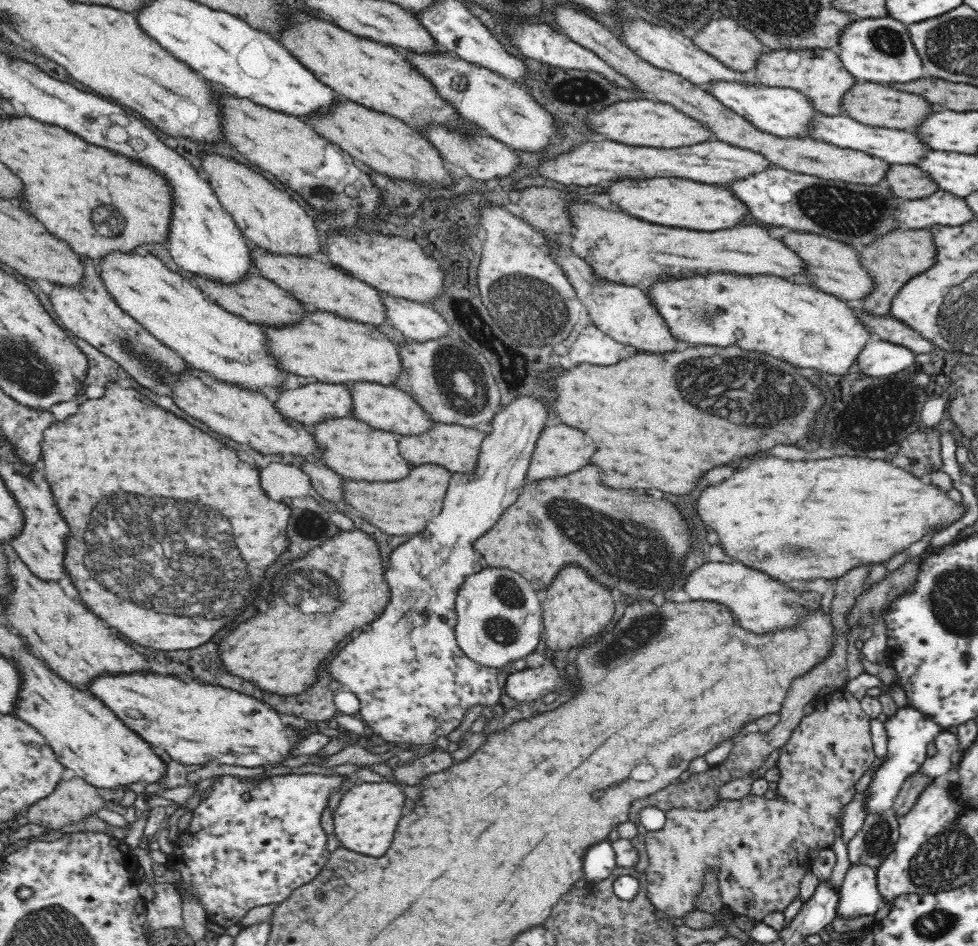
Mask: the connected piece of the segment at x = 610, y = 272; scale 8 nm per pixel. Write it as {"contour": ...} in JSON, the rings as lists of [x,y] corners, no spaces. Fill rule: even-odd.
{"contour":[[[580,199],[580,200],[579,200],[579,201],[574,201],[574,202],[573,202],[573,203],[572,203],[572,204],[571,204],[571,205],[570,205],[570,206],[569,206],[569,213],[570,213],[570,214],[571,214],[571,219],[572,219],[572,222],[573,222],[573,225],[574,225],[574,228],[575,228],[575,231],[574,231],[574,232],[573,232],[573,235],[574,235],[574,240],[573,240],[573,243],[572,243],[572,246],[571,246],[571,249],[572,249],[572,252],[574,252],[574,253],[576,253],[576,256],[578,256],[578,257],[580,257],[580,258],[582,258],[582,259],[584,259],[584,261],[585,261],[585,262],[586,262],[586,263],[587,263],[587,264],[588,264],[588,265],[589,265],[589,269],[592,269],[592,275],[594,275],[594,277],[596,277],[596,281],[608,281],[608,283],[616,283],[616,284],[620,284],[620,285],[626,285],[626,286],[635,286],[635,287],[640,287],[640,288],[641,288],[641,289],[644,289],[644,290],[650,290],[650,289],[651,289],[651,288],[652,288],[652,287],[653,287],[653,286],[654,286],[654,285],[655,285],[655,284],[656,284],[656,283],[657,283],[657,282],[658,282],[658,281],[661,281],[661,280],[662,280],[662,279],[667,279],[667,278],[668,278],[668,277],[670,277],[670,278],[672,278],[672,279],[682,279],[682,278],[684,278],[684,279],[685,279],[685,278],[688,278],[688,277],[695,277],[695,276],[696,276],[696,275],[702,275],[702,276],[704,276],[704,275],[707,275],[707,274],[710,274],[710,272],[712,272],[712,273],[730,273],[730,275],[740,275],[740,276],[742,276],[742,275],[748,275],[748,277],[755,277],[755,276],[756,276],[756,275],[770,275],[770,276],[772,276],[772,277],[780,277],[780,278],[782,278],[782,279],[784,279],[784,280],[786,280],[786,281],[788,281],[788,282],[790,282],[790,283],[792,283],[792,284],[800,284],[800,283],[802,283],[802,285],[810,285],[810,287],[814,287],[814,289],[818,289],[818,291],[822,291],[822,293],[828,293],[828,292],[823,292],[823,290],[819,290],[819,288],[817,288],[817,286],[815,286],[815,284],[813,284],[813,282],[811,282],[811,280],[810,280],[810,277],[809,277],[809,274],[807,274],[807,266],[805,266],[805,264],[806,264],[806,263],[804,263],[804,261],[802,261],[802,260],[801,260],[801,259],[800,259],[800,254],[796,254],[796,253],[794,253],[794,252],[793,252],[793,250],[792,250],[792,249],[791,249],[791,248],[788,248],[788,246],[786,246],[786,245],[785,245],[785,244],[784,244],[784,243],[783,243],[783,241],[782,241],[782,240],[777,240],[777,239],[774,239],[774,238],[772,238],[772,237],[770,237],[770,233],[768,233],[768,231],[767,231],[767,230],[766,230],[766,229],[765,229],[765,227],[764,227],[764,226],[761,226],[761,225],[756,225],[756,224],[755,224],[755,225],[754,225],[754,224],[752,224],[752,226],[737,226],[737,227],[734,227],[734,228],[730,228],[730,230],[720,230],[720,232],[716,232],[716,234],[700,234],[700,232],[696,232],[696,230],[680,230],[680,228],[666,228],[666,226],[656,226],[656,224],[650,224],[650,222],[644,222],[644,220],[636,220],[636,218],[630,218],[630,216],[626,216],[626,214],[618,214],[618,212],[616,212],[616,211],[612,211],[612,210],[608,210],[608,209],[603,209],[603,208],[602,208],[602,206],[600,206],[600,205],[597,205],[597,204],[596,204],[596,203],[591,203],[591,202],[590,202],[590,201],[588,201],[588,202],[586,202],[586,201],[584,201],[584,200],[583,200],[583,199]]]}

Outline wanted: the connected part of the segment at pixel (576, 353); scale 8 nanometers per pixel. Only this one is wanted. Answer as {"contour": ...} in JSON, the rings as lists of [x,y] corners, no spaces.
{"contour":[[[596,325],[582,327],[576,338],[568,345],[568,356],[574,366],[589,364],[610,366],[624,358],[626,345],[604,334]]]}

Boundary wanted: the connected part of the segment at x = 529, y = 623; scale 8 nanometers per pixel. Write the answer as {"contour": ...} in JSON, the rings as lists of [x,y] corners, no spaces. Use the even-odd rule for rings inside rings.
{"contour":[[[485,566],[480,572],[471,574],[458,591],[455,611],[457,612],[455,626],[457,643],[468,658],[484,666],[499,669],[510,665],[512,661],[523,659],[536,650],[540,642],[540,634],[543,632],[541,601],[536,591],[528,584],[528,580],[513,570]]]}

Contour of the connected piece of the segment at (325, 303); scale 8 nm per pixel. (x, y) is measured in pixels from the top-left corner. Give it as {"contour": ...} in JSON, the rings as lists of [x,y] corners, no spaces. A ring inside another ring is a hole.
{"contour":[[[260,247],[252,250],[251,257],[260,276],[274,281],[280,288],[287,290],[294,298],[312,309],[334,313],[339,317],[375,327],[383,325],[389,319],[380,290],[330,265],[322,257],[280,256],[268,251],[262,252]]]}

